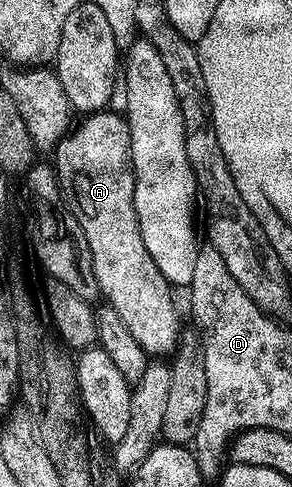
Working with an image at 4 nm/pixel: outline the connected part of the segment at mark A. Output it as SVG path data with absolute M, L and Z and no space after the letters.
M109 109L89 114L87 117L81 119L84 120L81 123L79 120L54 148L54 154L56 154L54 166L56 169L56 181L60 185L60 194L68 210L72 212L73 217L78 221L78 225L82 225L82 233L86 233L86 245L90 245L90 257L94 261L94 277L96 278L96 283L100 286L100 295L103 298L108 298L105 299L107 306L117 310L118 317L122 317L122 321L126 321L126 325L130 329L130 334L138 340L138 345L142 345L144 351L147 351L154 357L164 357L164 354L167 356L169 353L175 352L182 330L182 324L180 324L180 315L176 312L176 303L172 300L174 288L171 283L166 281L166 277L162 277L158 265L154 265L154 257L150 257L150 249L146 249L146 241L142 241L142 229L138 225L138 213L134 209L136 178L134 177L134 169L132 168L132 142L130 141L128 120L123 114Z

